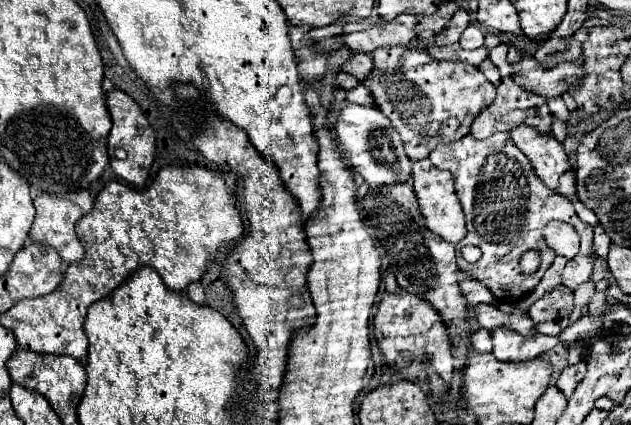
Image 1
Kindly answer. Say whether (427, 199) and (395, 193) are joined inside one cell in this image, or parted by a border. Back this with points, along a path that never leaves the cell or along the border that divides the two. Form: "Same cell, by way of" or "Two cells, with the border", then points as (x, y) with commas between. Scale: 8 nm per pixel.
Two cells, with the border (410, 180), (413, 181), (414, 192), (416, 192), (421, 215), (424, 215), (425, 218), (425, 227), (428, 227), (429, 231), (440, 237)

